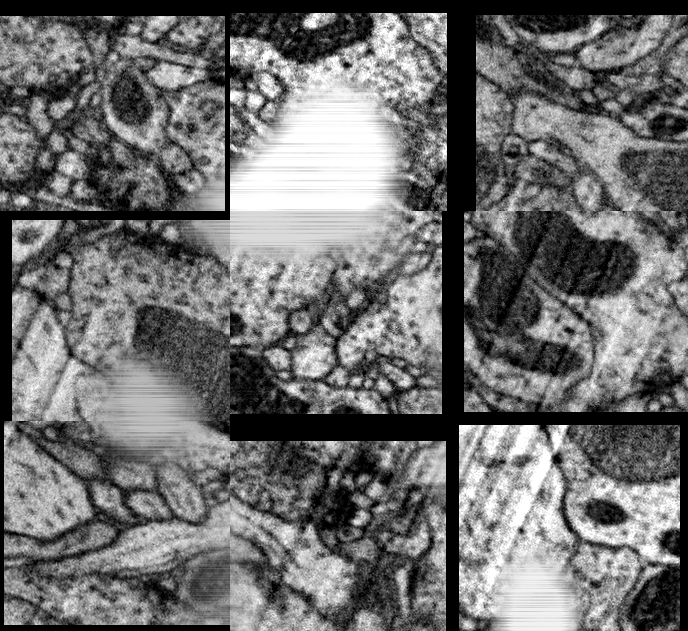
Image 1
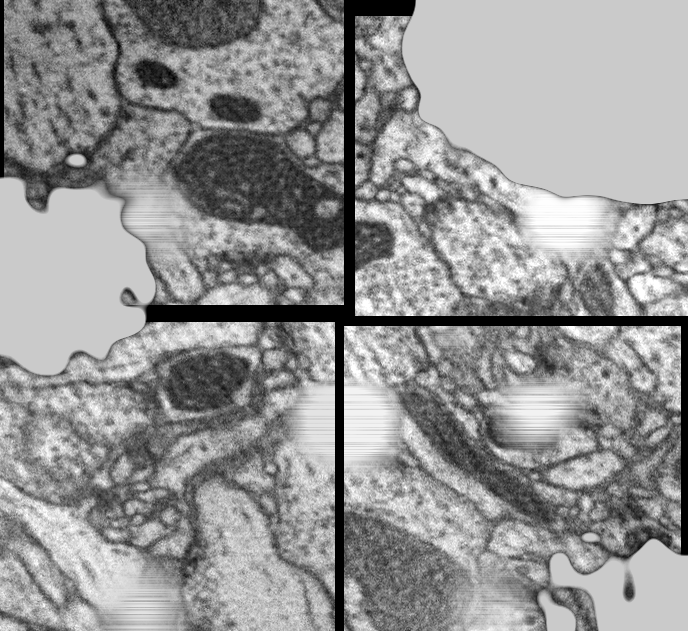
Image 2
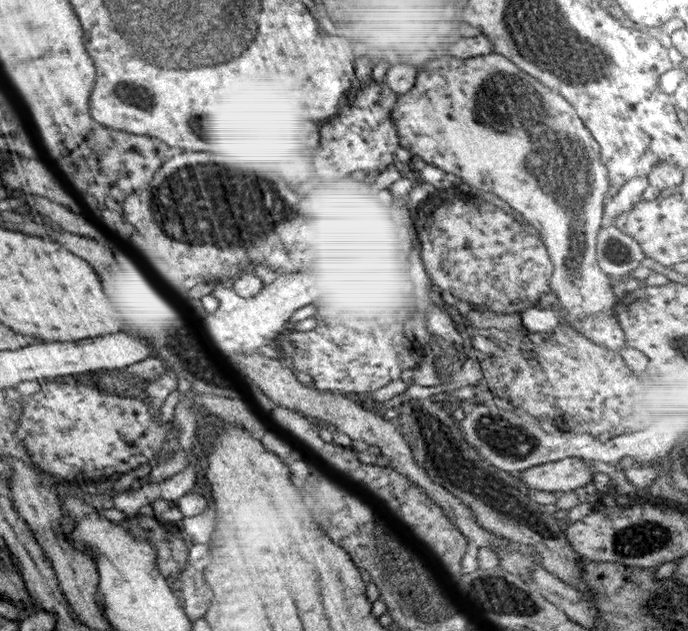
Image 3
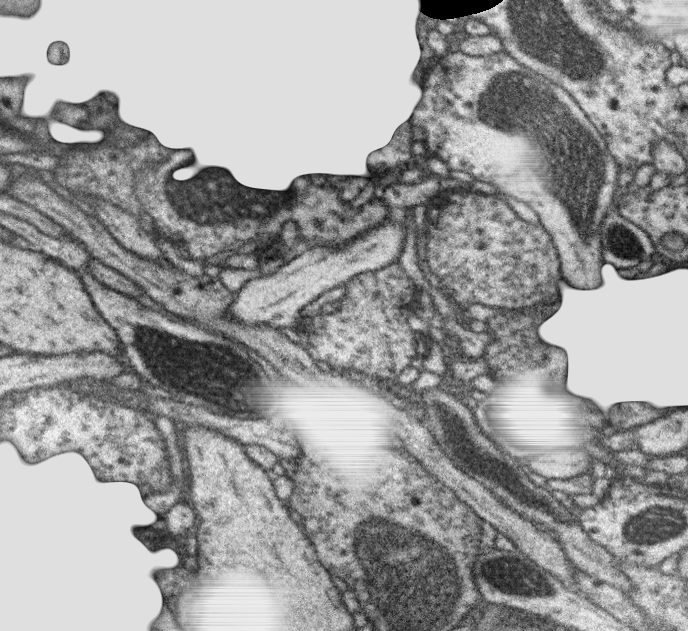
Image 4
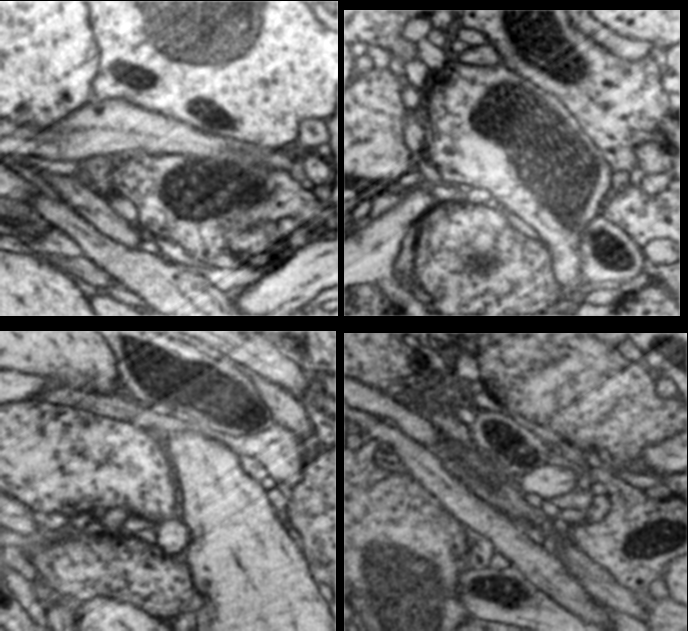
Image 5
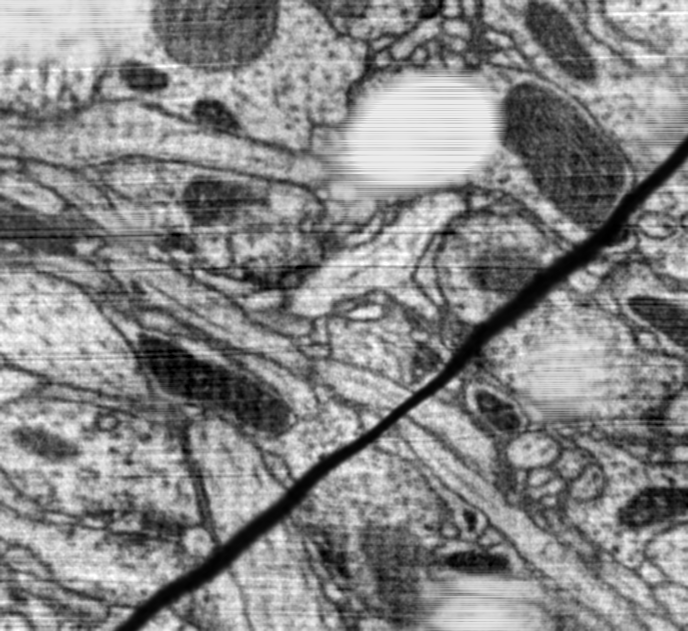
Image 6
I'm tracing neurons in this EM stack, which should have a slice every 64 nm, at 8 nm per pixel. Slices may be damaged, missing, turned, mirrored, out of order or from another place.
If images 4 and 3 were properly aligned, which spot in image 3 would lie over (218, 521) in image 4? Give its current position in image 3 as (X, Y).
(233, 508)

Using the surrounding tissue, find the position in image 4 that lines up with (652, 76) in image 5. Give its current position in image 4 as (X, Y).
(661, 67)

